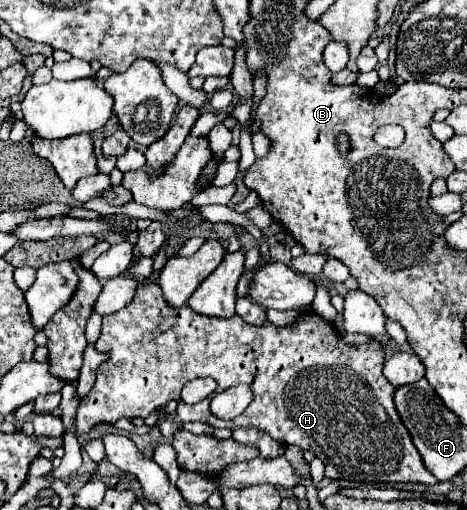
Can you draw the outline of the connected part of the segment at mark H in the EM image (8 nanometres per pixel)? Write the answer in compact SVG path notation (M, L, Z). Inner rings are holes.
M153 281L149 285L139 285L135 297L127 307L117 313L103 317L103 331L95 349L107 353L109 359L101 363L97 371L97 383L79 403L77 409L77 431L89 431L95 423L115 423L117 419L145 419L151 411L159 409L171 399L179 401L185 383L197 377L213 377L217 381L217 391L221 393L229 387L247 383L255 393L253 403L234 420L215 417L209 409L213 395L205 397L195 405L179 401L177 415L183 423L203 421L213 427L255 427L269 433L281 445L297 445L303 451L313 451L325 463L325 477L329 479L349 479L367 483L425 483L435 485L437 479L425 469L419 451L415 449L399 413L393 405L395 387L383 375L385 351L383 345L371 341L369 345L349 347L341 341L337 329L321 319L317 313L303 315L291 327L275 327L271 323L263 327L253 327L241 317L219 319L195 313L189 305L181 309L169 309L161 287Z

